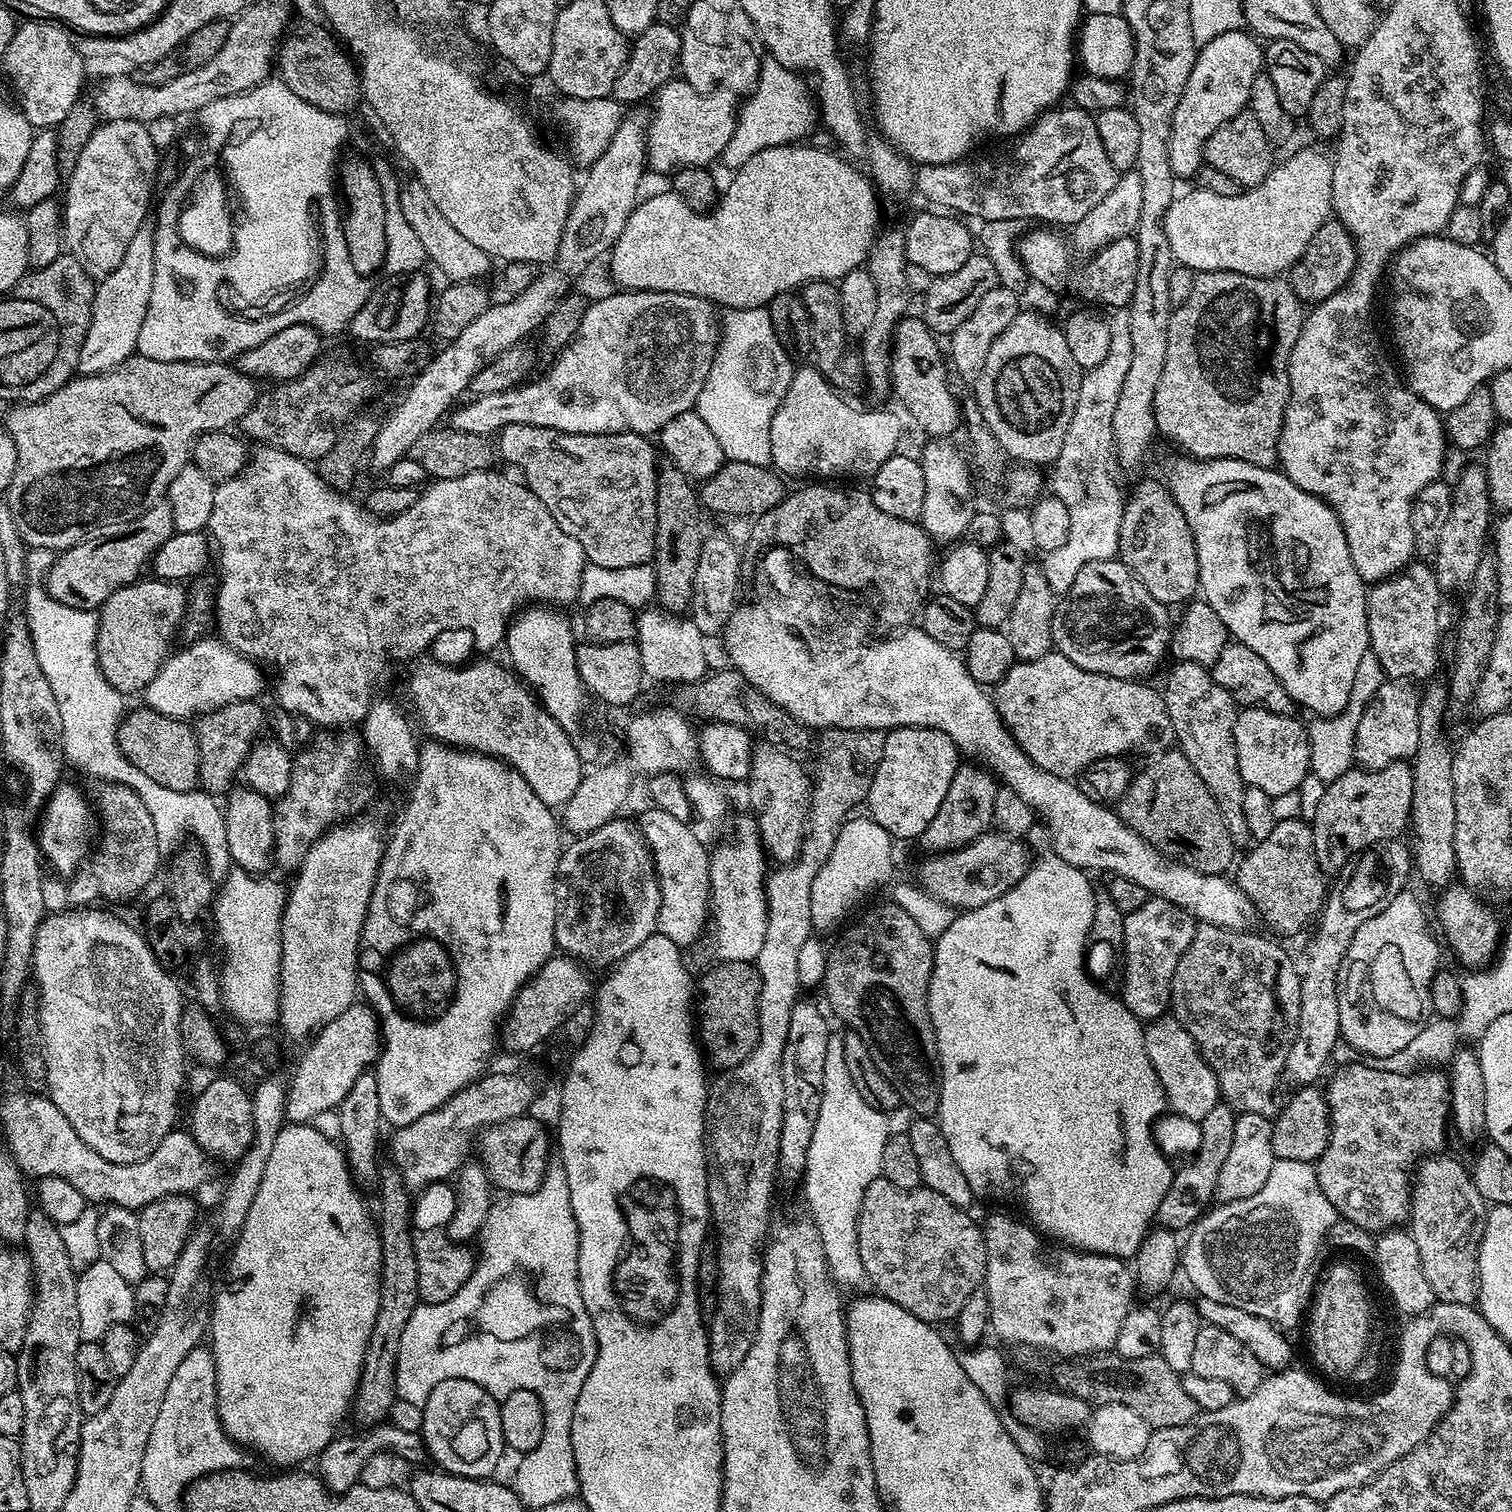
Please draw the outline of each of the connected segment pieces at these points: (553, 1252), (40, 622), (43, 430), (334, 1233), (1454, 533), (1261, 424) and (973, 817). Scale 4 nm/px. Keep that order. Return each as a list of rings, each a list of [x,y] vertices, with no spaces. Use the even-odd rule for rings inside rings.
[[[559,1162],[548,1165],[548,1173],[544,1176],[542,1186],[533,1192],[521,1192],[500,1198],[495,1201],[486,1218],[482,1229],[482,1239],[479,1241],[478,1263],[470,1278],[454,1294],[454,1298],[446,1298],[441,1304],[419,1303],[410,1314],[410,1322],[406,1322],[406,1330],[402,1330],[402,1342],[398,1342],[398,1354],[396,1355],[396,1394],[399,1399],[412,1402],[414,1406],[423,1409],[425,1402],[430,1398],[430,1390],[438,1386],[438,1382],[446,1382],[446,1378],[466,1378],[478,1386],[482,1386],[496,1401],[514,1394],[514,1390],[530,1390],[540,1400],[544,1411],[544,1433],[542,1442],[534,1446],[532,1452],[525,1452],[519,1457],[520,1465],[516,1468],[516,1481],[514,1487],[520,1495],[525,1509],[537,1510],[551,1503],[573,1499],[580,1491],[580,1483],[576,1477],[576,1463],[574,1462],[574,1446],[572,1445],[572,1423],[574,1422],[574,1402],[578,1402],[578,1394],[582,1394],[582,1386],[590,1374],[590,1370],[596,1361],[596,1339],[594,1338],[594,1326],[590,1314],[586,1314],[586,1306],[582,1302],[580,1283],[578,1282],[578,1250],[580,1239],[578,1238],[578,1222],[572,1213],[570,1206],[570,1186],[566,1182],[566,1170]]]
[[[43,583],[29,586],[24,596],[22,615],[32,633],[34,654],[38,654],[38,662],[52,684],[60,707],[64,735],[63,755],[84,756],[85,770],[90,775],[97,776],[97,781],[121,784],[134,790],[134,794],[146,802],[150,818],[154,818],[154,830],[158,834],[161,853],[171,853],[181,843],[179,840],[189,832],[197,840],[193,841],[202,849],[208,871],[213,877],[227,876],[233,862],[226,842],[224,814],[221,805],[216,805],[217,797],[203,790],[175,792],[166,786],[158,786],[154,778],[142,774],[142,770],[138,770],[138,766],[131,764],[122,754],[118,737],[120,721],[126,715],[125,697],[114,690],[110,682],[106,682],[100,669],[96,653],[99,615],[90,608],[75,608],[58,602]]]
[[[139,354],[127,356],[122,363],[110,372],[103,372],[97,376],[81,376],[62,385],[56,392],[52,392],[43,400],[20,402],[8,412],[8,417],[2,420],[3,427],[10,430],[14,438],[14,446],[18,446],[18,467],[14,469],[14,482],[10,482],[6,493],[6,503],[10,514],[14,518],[14,526],[23,538],[28,548],[51,548],[63,550],[73,548],[84,540],[91,540],[105,530],[119,530],[124,525],[138,518],[146,510],[161,503],[167,497],[170,482],[178,478],[178,474],[190,462],[192,446],[196,439],[205,436],[207,432],[222,432],[231,429],[235,420],[243,421],[249,410],[256,405],[258,399],[257,381],[251,376],[244,375],[239,367],[228,362],[215,364],[199,364],[197,360],[190,362],[154,362],[154,358],[146,358]]]
[[[289,1123],[278,1134],[270,1162],[266,1162],[266,1171],[262,1173],[262,1186],[258,1186],[258,1194],[254,1194],[254,1202],[250,1202],[250,1214],[240,1227],[239,1236],[235,1237],[233,1244],[236,1245],[228,1260],[228,1281],[221,1286],[216,1301],[210,1304],[210,1347],[216,1367],[216,1412],[228,1437],[241,1446],[261,1452],[270,1463],[280,1464],[276,1466],[303,1465],[300,1464],[303,1460],[319,1457],[323,1448],[336,1439],[336,1427],[343,1422],[344,1415],[349,1415],[352,1401],[356,1399],[370,1330],[374,1330],[374,1318],[378,1318],[380,1309],[382,1246],[377,1221],[373,1213],[372,1216],[368,1213],[367,1202],[360,1197],[361,1189],[354,1183],[343,1147],[326,1133],[312,1127],[316,1126]]]
[[[1476,462],[1454,480],[1450,518],[1446,518],[1446,526],[1442,530],[1442,538],[1438,541],[1434,557],[1436,581],[1445,593],[1452,594],[1459,588],[1464,590],[1471,585],[1474,572],[1478,570],[1478,562],[1486,554],[1484,543],[1487,540],[1489,543],[1493,520],[1494,509],[1488,497],[1488,471],[1483,463]]]
[[[1197,272],[1190,298],[1175,305],[1172,309],[1170,326],[1166,330],[1166,358],[1162,366],[1162,378],[1158,378],[1158,390],[1154,390],[1152,414],[1156,419],[1157,433],[1174,443],[1180,444],[1179,451],[1185,456],[1198,460],[1241,460],[1263,468],[1273,467],[1278,460],[1278,442],[1284,425],[1286,406],[1290,398],[1290,350],[1298,342],[1298,334],[1304,325],[1305,305],[1294,294],[1292,285],[1287,279],[1275,276],[1247,276],[1237,272]]]
[[[976,762],[961,763],[950,782],[950,790],[946,790],[946,798],[942,798],[942,806],[938,806],[938,814],[934,814],[934,822],[921,834],[919,847],[924,847],[928,854],[950,852],[989,831],[994,824],[997,791],[998,781],[991,772]]]

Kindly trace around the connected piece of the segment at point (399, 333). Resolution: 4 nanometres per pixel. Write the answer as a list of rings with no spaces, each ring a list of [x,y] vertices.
[[[423,271],[398,272],[385,275],[380,285],[368,293],[366,302],[358,314],[354,314],[350,333],[356,340],[365,340],[368,346],[376,344],[400,343],[421,335],[420,332],[430,324],[430,313],[434,307],[434,288],[424,277]]]

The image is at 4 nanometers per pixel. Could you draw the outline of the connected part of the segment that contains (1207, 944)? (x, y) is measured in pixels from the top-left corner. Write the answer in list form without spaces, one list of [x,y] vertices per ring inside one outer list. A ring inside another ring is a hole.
[[[1200,924],[1197,927],[1196,933],[1194,934],[1194,938],[1190,942],[1190,946],[1186,950],[1186,954],[1182,954],[1182,958],[1178,958],[1178,966],[1174,970],[1174,978],[1172,979],[1172,1002],[1170,1005],[1171,1015],[1176,1017],[1176,1021],[1184,1027],[1186,1031],[1190,1034],[1190,1038],[1194,1038],[1194,1042],[1198,1046],[1198,1050],[1200,1051],[1200,1056],[1202,1058],[1206,1058],[1206,1062],[1210,1067],[1214,1070],[1214,1074],[1218,1078],[1218,1086],[1220,1087],[1220,1099],[1223,1103],[1228,1104],[1233,1113],[1239,1114],[1242,1112],[1249,1112],[1250,1114],[1262,1114],[1263,1116],[1267,1116],[1269,1118],[1275,1117],[1278,1111],[1278,1100],[1276,1104],[1276,1087],[1279,1086],[1280,1080],[1282,1084],[1282,1077],[1284,1076],[1284,1063],[1286,1062],[1286,1058],[1290,1054],[1290,1050],[1292,1049],[1292,1043],[1296,1040],[1296,1027],[1298,1026],[1298,1018],[1300,1017],[1300,1006],[1299,1003],[1295,999],[1288,1000],[1288,996],[1295,997],[1300,990],[1300,978],[1301,973],[1296,970],[1295,966],[1292,965],[1292,960],[1288,957],[1288,952],[1284,948],[1279,948],[1278,945],[1275,944],[1272,940],[1267,940],[1264,936],[1255,936],[1255,931],[1245,930],[1242,932],[1235,932],[1234,930],[1230,930],[1229,928],[1223,928],[1222,926],[1214,926],[1213,924]]]

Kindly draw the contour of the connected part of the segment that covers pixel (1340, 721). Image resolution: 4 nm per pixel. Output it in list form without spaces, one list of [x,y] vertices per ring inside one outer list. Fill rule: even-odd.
[[[1366,655],[1358,662],[1358,671],[1354,674],[1354,686],[1350,689],[1350,702],[1336,716],[1313,719],[1307,725],[1308,745],[1310,746],[1310,772],[1321,782],[1337,780],[1346,774],[1354,764],[1354,738],[1358,730],[1358,722],[1369,702],[1376,697],[1378,690],[1386,683],[1386,677],[1378,658]]]

